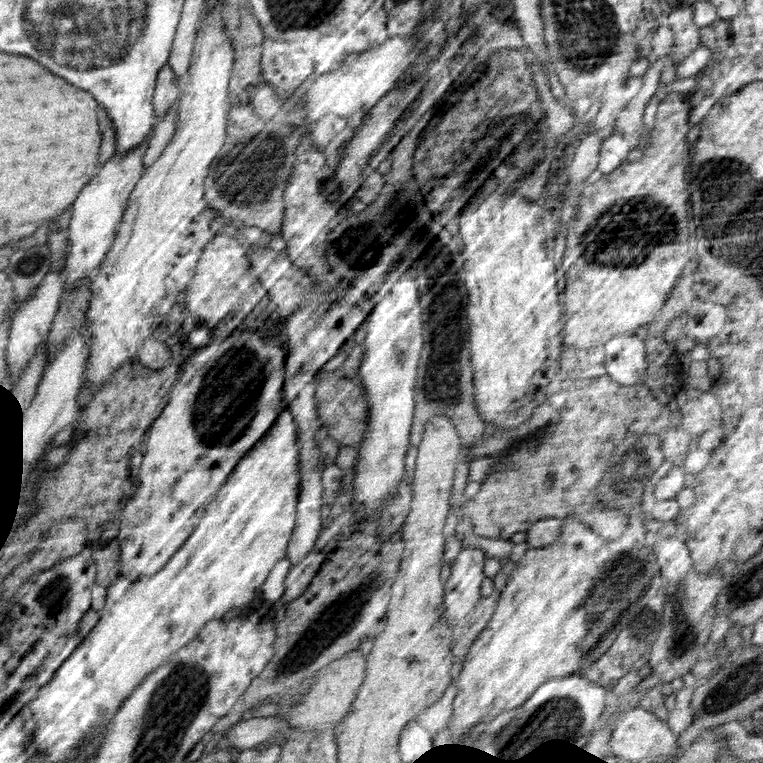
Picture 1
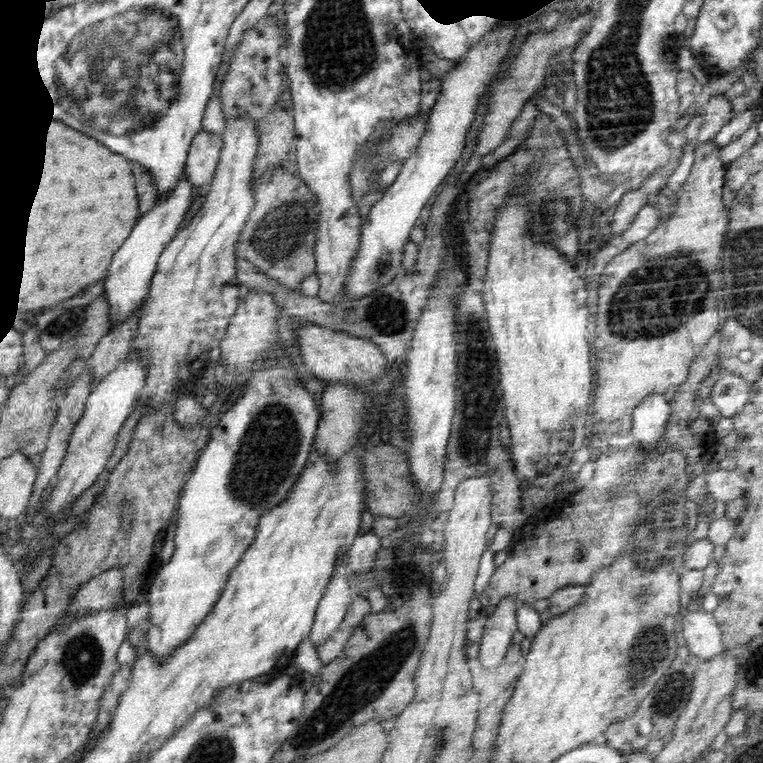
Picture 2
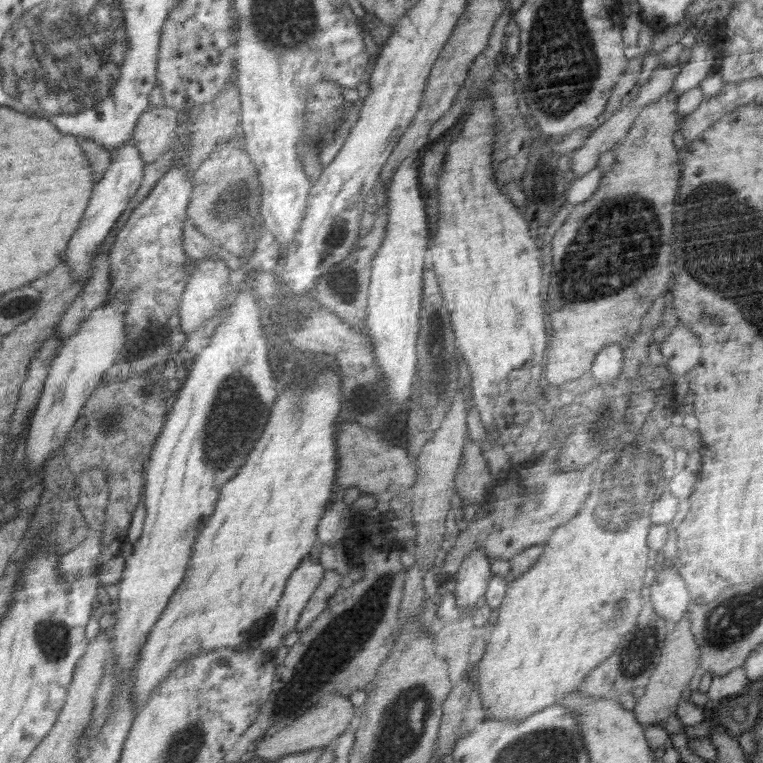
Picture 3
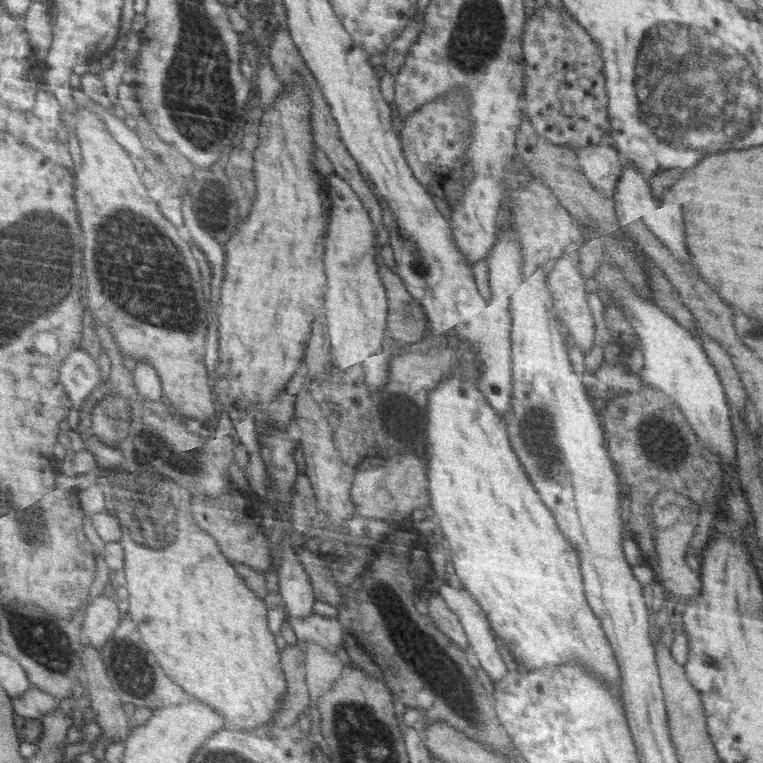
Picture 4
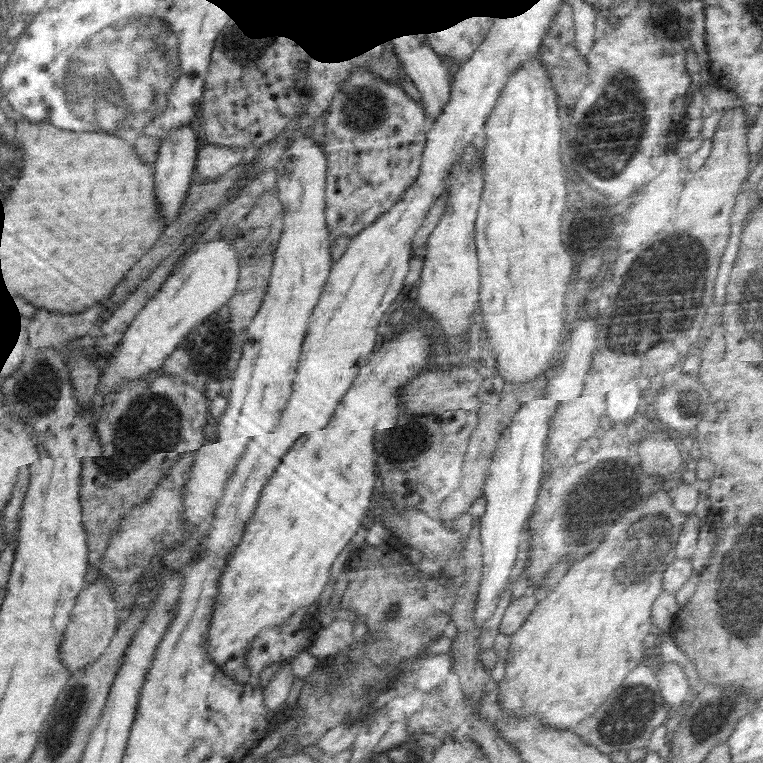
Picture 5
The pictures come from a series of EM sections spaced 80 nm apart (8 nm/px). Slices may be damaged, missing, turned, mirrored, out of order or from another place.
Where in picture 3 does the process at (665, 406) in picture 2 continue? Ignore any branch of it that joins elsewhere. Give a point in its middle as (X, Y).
(607, 365)

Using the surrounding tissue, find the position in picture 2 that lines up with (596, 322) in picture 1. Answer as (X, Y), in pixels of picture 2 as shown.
(627, 390)

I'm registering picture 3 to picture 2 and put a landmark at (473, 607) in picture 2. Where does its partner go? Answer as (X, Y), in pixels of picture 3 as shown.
(440, 572)

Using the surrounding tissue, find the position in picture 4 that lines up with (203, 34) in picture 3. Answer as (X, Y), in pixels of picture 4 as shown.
(557, 69)

